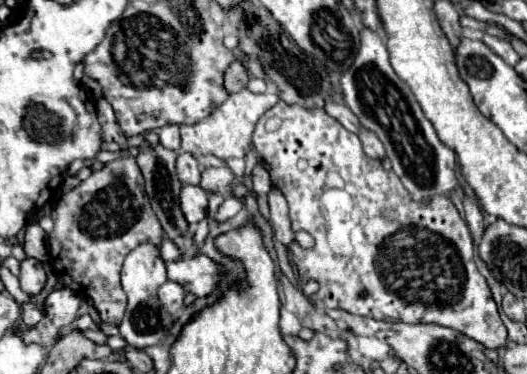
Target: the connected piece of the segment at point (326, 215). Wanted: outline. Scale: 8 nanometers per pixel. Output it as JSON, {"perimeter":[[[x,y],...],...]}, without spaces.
{"perimeter":[[[279,100],[257,122],[257,128],[255,128],[255,134],[253,134],[253,146],[259,150],[263,162],[271,164],[271,170],[269,170],[271,180],[273,180],[273,184],[279,186],[279,190],[285,194],[285,198],[289,202],[289,218],[291,218],[293,232],[305,230],[315,238],[315,246],[311,250],[301,248],[295,240],[289,244],[289,250],[293,252],[293,262],[297,264],[301,282],[305,284],[309,280],[315,280],[319,284],[317,298],[323,302],[325,308],[341,308],[341,310],[347,310],[351,314],[359,314],[359,316],[367,316],[367,318],[375,318],[375,320],[389,320],[389,322],[393,322],[393,320],[433,322],[433,324],[439,324],[439,326],[459,330],[459,332],[463,332],[465,336],[477,340],[479,344],[483,344],[489,350],[501,352],[501,350],[507,348],[507,328],[503,326],[503,322],[499,318],[497,304],[495,304],[495,300],[491,296],[487,280],[483,278],[483,274],[475,266],[475,260],[473,260],[475,250],[473,250],[473,240],[469,236],[467,224],[465,224],[465,220],[461,218],[459,210],[455,208],[455,204],[451,202],[451,198],[447,194],[433,196],[433,198],[429,198],[425,202],[415,202],[411,198],[409,190],[403,186],[403,182],[399,180],[399,176],[393,170],[385,170],[381,160],[373,160],[363,152],[361,140],[357,138],[357,134],[345,130],[335,118],[331,118],[325,110],[319,110],[319,108],[317,110],[305,110],[301,106],[289,106],[283,100]]]}

